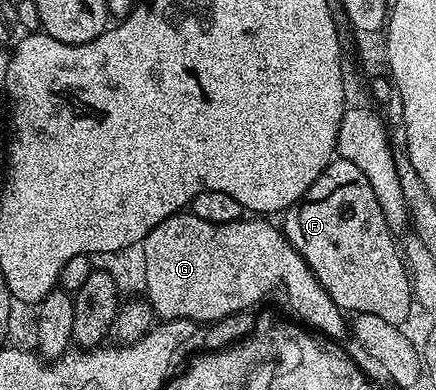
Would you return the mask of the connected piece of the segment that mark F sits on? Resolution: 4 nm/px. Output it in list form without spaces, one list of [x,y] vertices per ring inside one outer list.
[[[332,159],[299,201],[282,212],[281,219],[283,234],[305,257],[325,293],[342,311],[406,324],[413,296],[405,255],[395,244],[396,232],[385,221],[385,213],[381,213],[373,185],[353,161]]]

